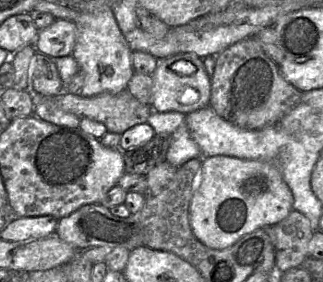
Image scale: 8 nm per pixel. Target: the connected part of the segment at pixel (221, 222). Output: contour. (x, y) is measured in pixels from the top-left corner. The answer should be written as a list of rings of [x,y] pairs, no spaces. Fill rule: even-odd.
[[[281,150],[278,156],[274,159],[263,161],[240,159],[233,156],[225,156],[225,155],[216,155],[202,158],[200,173],[189,206],[189,223],[196,239],[211,249],[222,250],[231,247],[244,235],[255,232],[265,227],[271,227],[274,224],[285,219],[293,209],[292,192],[282,177],[282,166],[283,163],[286,163],[287,161],[288,161],[288,151],[286,150]]]

